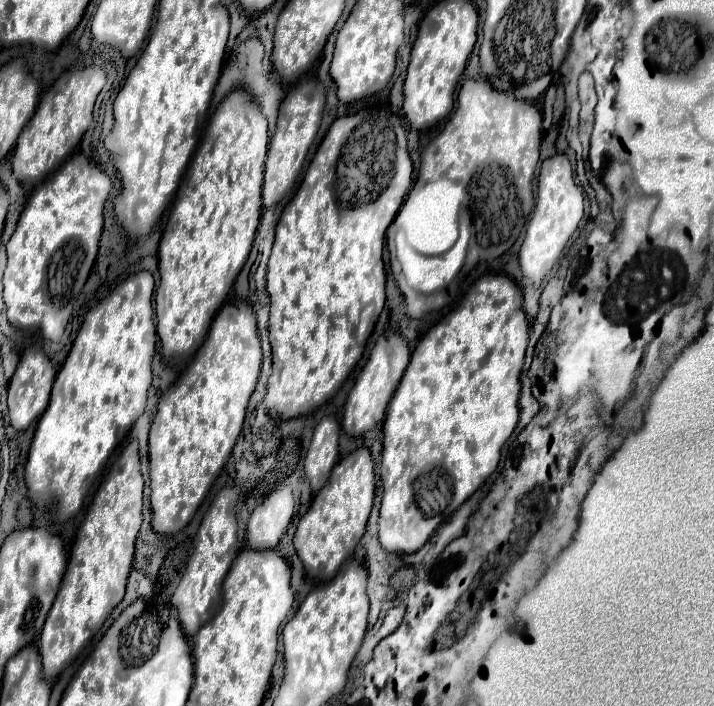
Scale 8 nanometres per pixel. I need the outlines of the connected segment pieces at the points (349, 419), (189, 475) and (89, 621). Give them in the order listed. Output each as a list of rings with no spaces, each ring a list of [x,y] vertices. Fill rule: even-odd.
[[[386,332],[384,336],[378,338],[376,346],[370,352],[366,366],[360,370],[356,384],[348,394],[348,400],[344,406],[342,428],[348,436],[360,436],[384,420],[386,406],[388,406],[396,386],[400,384],[400,378],[402,378],[408,362],[410,362],[410,348],[402,336],[398,336],[394,332]]]
[[[230,302],[216,314],[210,334],[198,350],[188,372],[170,386],[150,428],[150,502],[152,528],[160,534],[180,532],[208,488],[226,464],[244,424],[248,400],[256,388],[262,348],[256,314],[246,302]]]
[[[130,440],[92,500],[86,520],[76,534],[60,594],[48,614],[48,622],[44,622],[40,634],[40,656],[44,678],[48,682],[52,682],[78,656],[124,598],[126,580],[134,560],[134,542],[142,524],[142,490],[144,478],[140,474],[138,440]]]

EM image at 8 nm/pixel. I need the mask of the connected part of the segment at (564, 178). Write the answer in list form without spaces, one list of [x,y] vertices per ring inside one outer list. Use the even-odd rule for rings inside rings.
[[[556,154],[546,158],[538,176],[538,196],[536,208],[528,222],[526,238],[520,248],[520,268],[526,278],[532,280],[534,288],[542,284],[542,280],[552,272],[554,264],[560,260],[570,236],[576,232],[584,214],[584,192],[578,190],[572,174],[572,164],[566,154]]]

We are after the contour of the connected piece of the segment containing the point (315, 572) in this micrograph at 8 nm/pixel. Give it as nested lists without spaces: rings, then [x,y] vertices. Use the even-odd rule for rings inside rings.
[[[360,448],[338,462],[324,484],[324,488],[314,496],[310,510],[302,516],[294,546],[304,562],[306,572],[318,580],[332,580],[348,554],[354,552],[360,542],[372,504],[374,504],[374,462],[368,448]]]

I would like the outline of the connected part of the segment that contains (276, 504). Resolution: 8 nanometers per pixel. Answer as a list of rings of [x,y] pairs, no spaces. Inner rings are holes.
[[[290,486],[278,488],[250,514],[248,532],[246,532],[248,546],[252,550],[276,548],[292,516],[294,516],[292,488]]]

